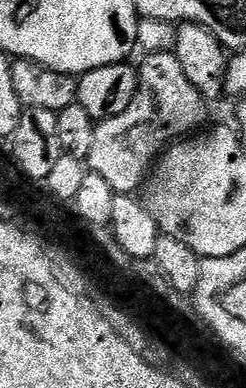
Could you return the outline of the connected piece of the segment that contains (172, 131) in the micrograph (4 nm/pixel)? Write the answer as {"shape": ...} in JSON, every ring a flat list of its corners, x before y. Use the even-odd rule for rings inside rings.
{"shape":[[175,53,144,55,138,63,138,89,134,101,117,115,101,119,94,129,94,145,90,148,86,167,102,177,118,195,132,195,145,186,146,180,162,152,173,141,183,140,205,126,209,104,186,77]]}

